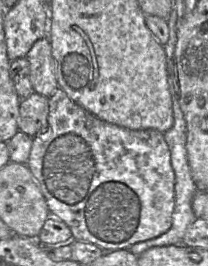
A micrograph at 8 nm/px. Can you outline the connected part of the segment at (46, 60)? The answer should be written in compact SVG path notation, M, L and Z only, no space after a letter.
M48 37L36 41L26 58L30 66L30 81L34 92L50 97L57 90L58 84Z

